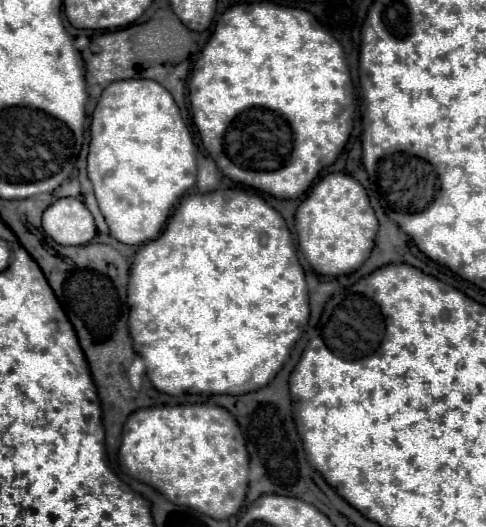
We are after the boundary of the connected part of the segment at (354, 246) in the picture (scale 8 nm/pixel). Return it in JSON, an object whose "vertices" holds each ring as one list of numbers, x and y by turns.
{"vertices":[[328,174,320,178,308,198,296,210,298,244,318,274,342,276,358,270,370,256,378,220,364,186,350,174]]}

